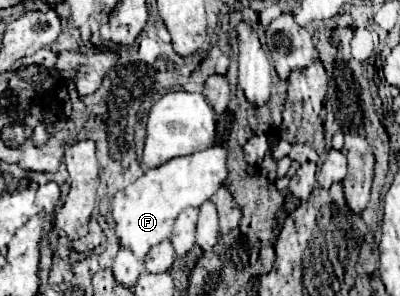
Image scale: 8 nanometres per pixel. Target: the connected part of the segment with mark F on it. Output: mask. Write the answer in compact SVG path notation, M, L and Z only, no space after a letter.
M214 144L196 154L172 158L170 162L148 170L142 178L132 182L132 186L116 192L112 200L112 218L120 248L132 250L136 258L144 262L152 246L170 238L172 224L184 208L202 206L224 184L228 174L226 158L228 150L222 144Z

